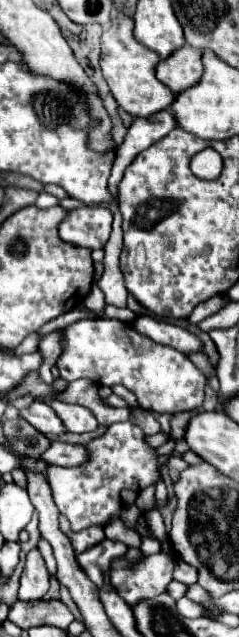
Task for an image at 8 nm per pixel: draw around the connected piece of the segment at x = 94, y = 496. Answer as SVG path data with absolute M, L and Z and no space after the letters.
M133 422L111 424L101 438L87 444L89 462L77 468L49 466L47 482L53 490L53 500L61 514L71 522L71 530L79 532L91 526L107 526L111 520L121 518L125 504L119 500L123 488L145 490L147 486L163 480L157 466L157 450L145 442L145 432Z

